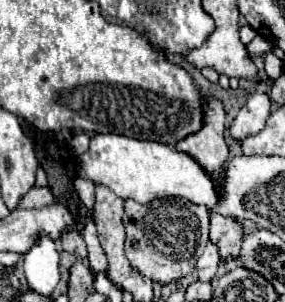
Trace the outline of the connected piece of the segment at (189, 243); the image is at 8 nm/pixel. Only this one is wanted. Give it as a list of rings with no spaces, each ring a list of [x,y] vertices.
[[[181,197],[155,199],[145,205],[127,199],[123,223],[127,229],[127,259],[141,275],[159,283],[171,283],[191,273],[209,239],[209,209],[193,205]]]

